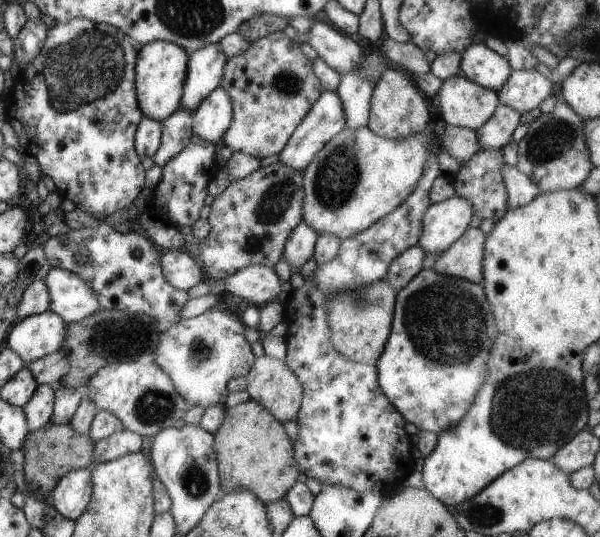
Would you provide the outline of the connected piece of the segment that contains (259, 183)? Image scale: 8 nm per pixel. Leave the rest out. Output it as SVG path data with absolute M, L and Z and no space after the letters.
M282 161L270 166L261 166L246 178L232 184L211 204L212 213L208 218L211 229L209 235L199 244L200 260L207 280L214 282L220 278L233 275L252 263L275 264L283 256L289 234L303 219L303 206L306 193L304 190L304 172L294 170Z

